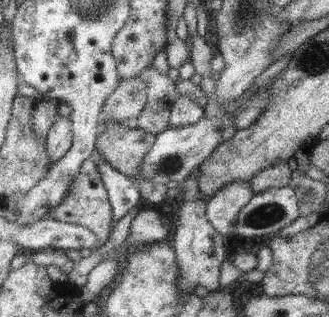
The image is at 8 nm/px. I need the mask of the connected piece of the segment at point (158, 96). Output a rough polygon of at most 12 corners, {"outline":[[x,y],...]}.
{"outline":[[152,65],[138,78],[146,82],[146,103],[137,125],[156,134],[169,128],[174,82]]}

